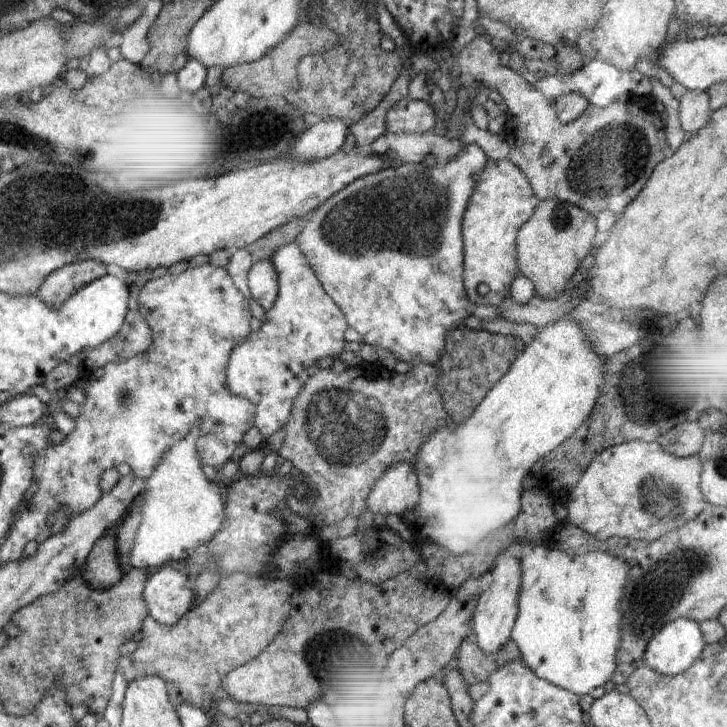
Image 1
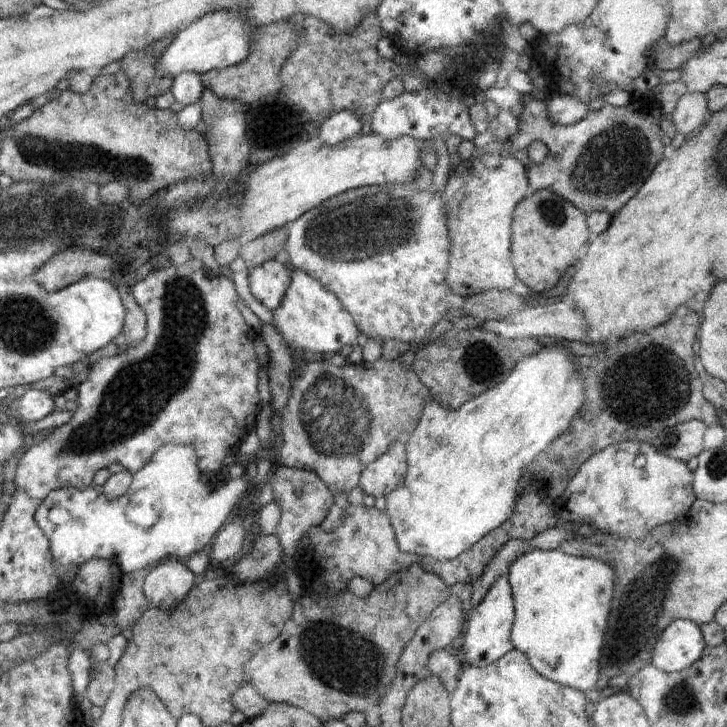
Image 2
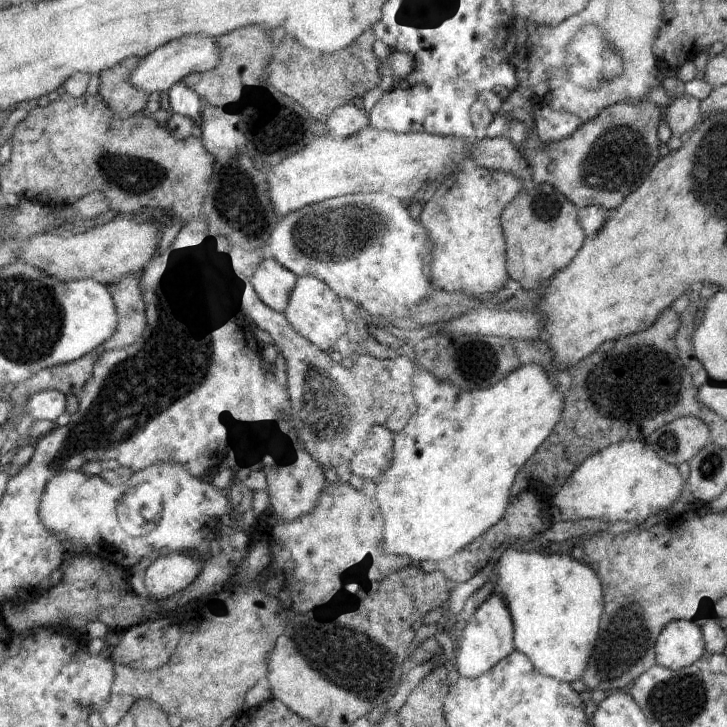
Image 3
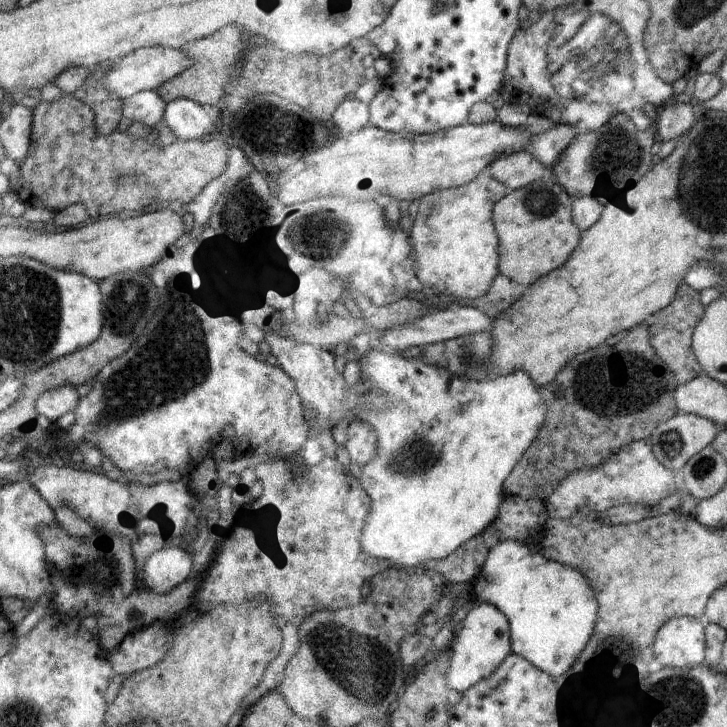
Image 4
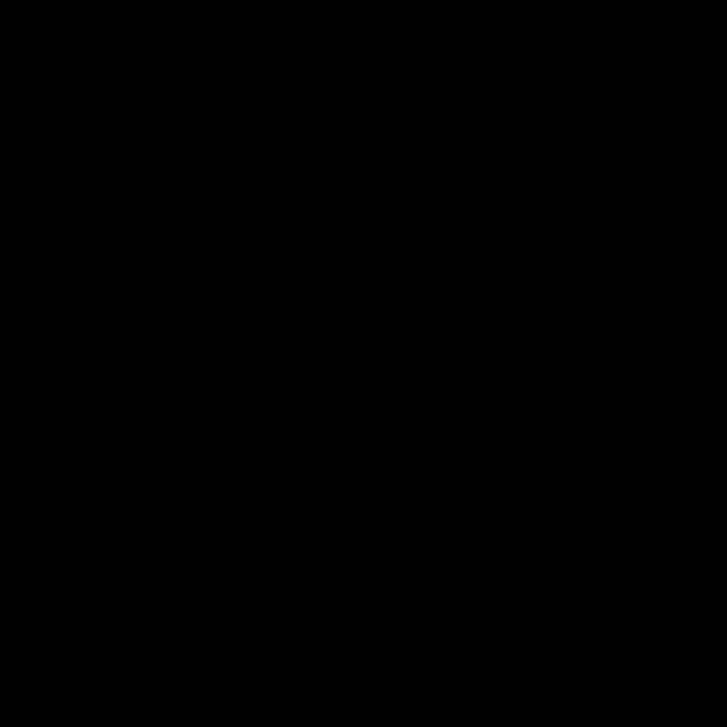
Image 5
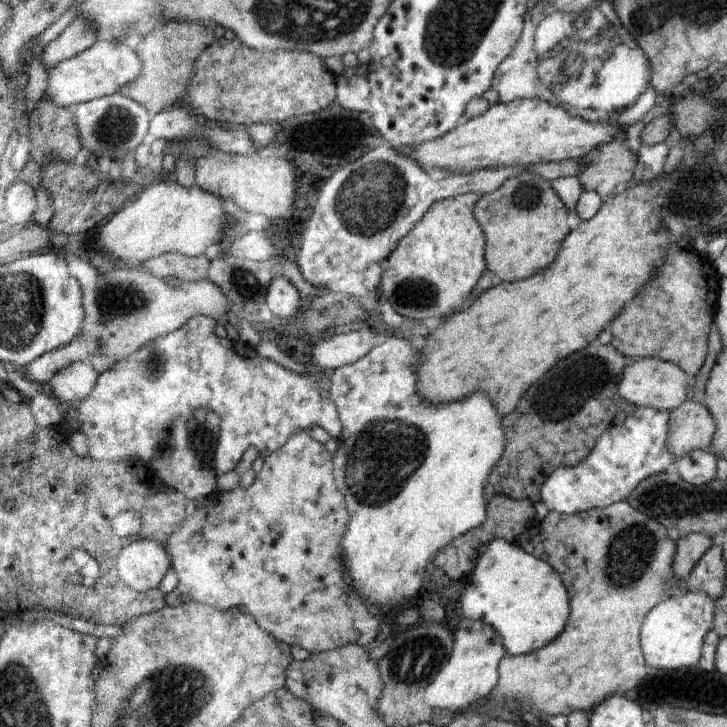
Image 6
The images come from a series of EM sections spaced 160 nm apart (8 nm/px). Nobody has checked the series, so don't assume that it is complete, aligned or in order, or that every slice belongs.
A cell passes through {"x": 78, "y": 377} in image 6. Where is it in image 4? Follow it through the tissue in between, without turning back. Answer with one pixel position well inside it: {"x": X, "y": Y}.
{"x": 55, "y": 403}

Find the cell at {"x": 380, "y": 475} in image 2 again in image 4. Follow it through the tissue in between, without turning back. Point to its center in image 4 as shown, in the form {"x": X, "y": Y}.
{"x": 361, "y": 444}

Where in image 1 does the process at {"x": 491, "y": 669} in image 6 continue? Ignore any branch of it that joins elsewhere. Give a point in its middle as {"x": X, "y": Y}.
{"x": 496, "y": 611}

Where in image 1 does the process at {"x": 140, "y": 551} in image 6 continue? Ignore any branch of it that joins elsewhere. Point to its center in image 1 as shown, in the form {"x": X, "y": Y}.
{"x": 168, "y": 594}

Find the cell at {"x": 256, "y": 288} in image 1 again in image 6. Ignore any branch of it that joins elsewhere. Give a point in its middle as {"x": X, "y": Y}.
{"x": 283, "y": 298}

